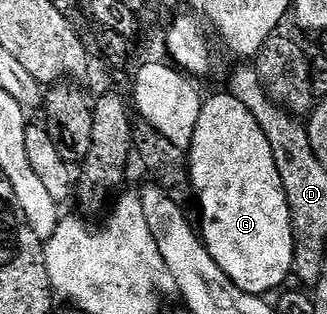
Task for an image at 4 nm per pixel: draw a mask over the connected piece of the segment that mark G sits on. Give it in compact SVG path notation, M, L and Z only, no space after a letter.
M229 91L215 97L207 96L202 102L200 119L196 123L194 138L188 150L190 181L194 185L196 202L202 208L200 236L202 243L216 259L220 271L245 293L270 295L273 289L281 290L286 280L291 280L294 268L294 236L292 219L288 211L288 199L284 195L284 183L280 183L280 171L276 171L276 159L260 123L252 119L252 111L240 103Z

